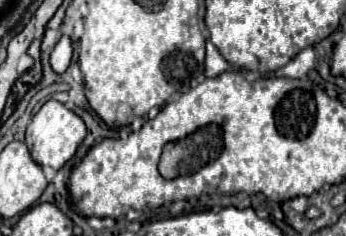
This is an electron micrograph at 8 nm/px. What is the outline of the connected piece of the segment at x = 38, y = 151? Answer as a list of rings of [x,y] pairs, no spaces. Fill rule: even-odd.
[[[48,100],[30,120],[28,130],[26,130],[26,144],[32,158],[38,164],[60,170],[76,154],[76,148],[82,144],[84,136],[86,136],[84,120],[76,112],[66,108],[62,102]]]

